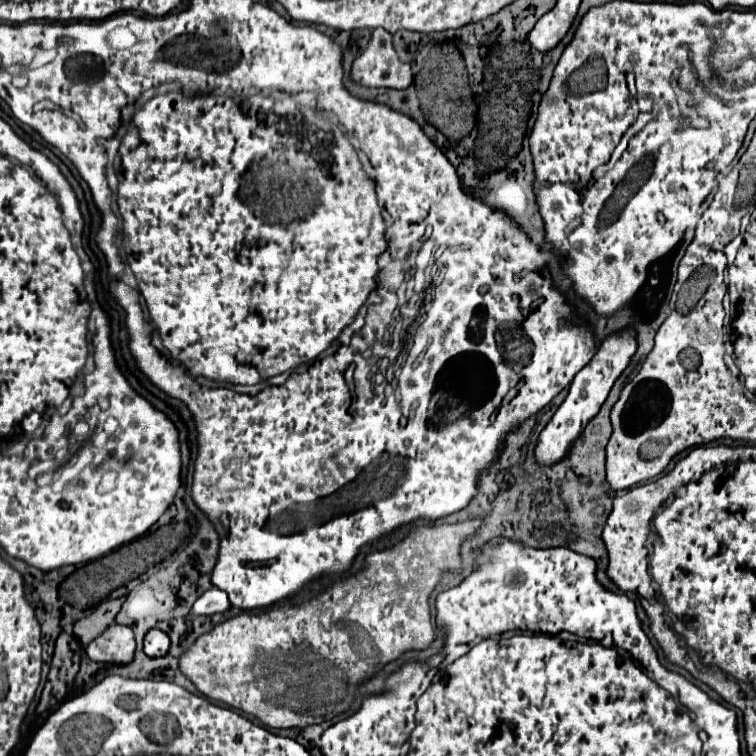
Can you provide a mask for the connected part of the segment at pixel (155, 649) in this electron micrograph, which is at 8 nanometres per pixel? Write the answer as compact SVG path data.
M150 630L144 638L144 652L152 658L166 656L170 648L170 638L162 630Z

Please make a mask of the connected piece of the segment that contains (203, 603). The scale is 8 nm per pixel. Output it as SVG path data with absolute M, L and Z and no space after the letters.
M212 588L208 592L204 592L192 606L192 612L196 616L212 616L212 614L224 614L226 610L230 608L230 602L228 602L228 596L218 590L218 588Z

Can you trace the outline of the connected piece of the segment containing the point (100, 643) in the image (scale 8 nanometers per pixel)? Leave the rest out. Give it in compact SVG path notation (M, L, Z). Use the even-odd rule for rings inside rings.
M110 624L86 646L86 656L104 664L130 664L134 658L134 634L128 626Z

